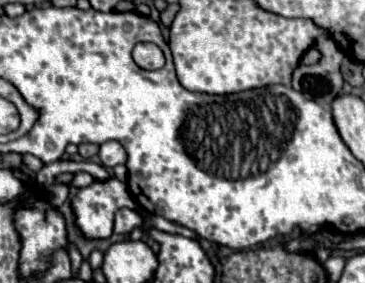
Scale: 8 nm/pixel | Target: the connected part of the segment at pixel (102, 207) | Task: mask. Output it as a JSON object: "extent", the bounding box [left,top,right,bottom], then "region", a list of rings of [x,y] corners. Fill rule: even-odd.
{"extent":[72,177,138,239],"region":[[[110,177],[106,181],[94,181],[80,189],[72,199],[76,213],[76,225],[90,239],[110,237],[114,225],[114,213],[122,207],[138,207],[126,183]]]}

